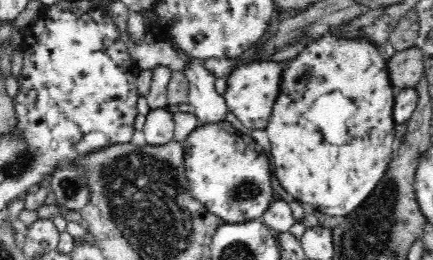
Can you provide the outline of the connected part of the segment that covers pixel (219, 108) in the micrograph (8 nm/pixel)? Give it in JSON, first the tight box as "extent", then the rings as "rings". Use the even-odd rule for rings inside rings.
{"extent":[179,54,228,125],"rings":[[[179,54],[188,62],[184,73],[188,77],[189,96],[187,102],[194,106],[194,115],[199,125],[218,124],[228,120],[228,103],[223,94],[216,91],[215,80],[217,79],[207,68],[201,65],[197,58],[187,58]]]}

